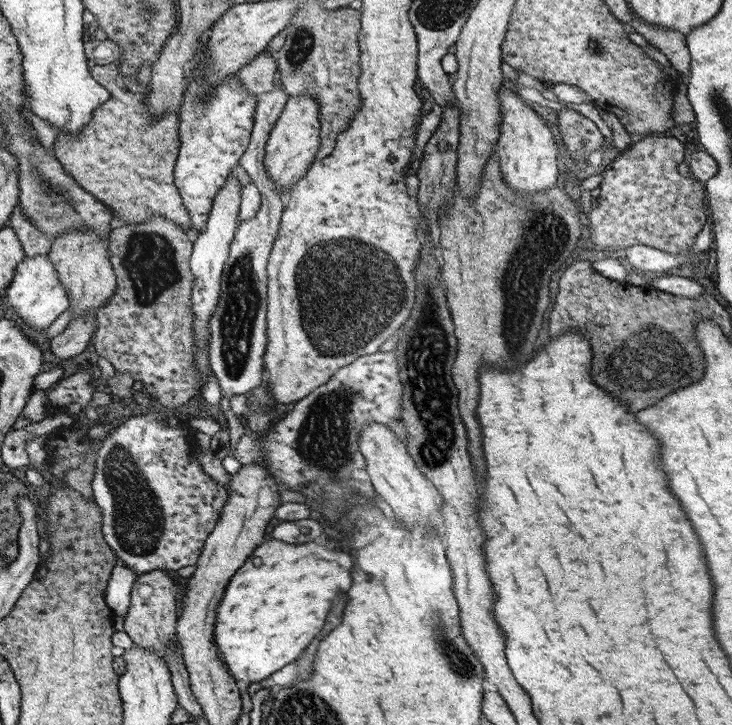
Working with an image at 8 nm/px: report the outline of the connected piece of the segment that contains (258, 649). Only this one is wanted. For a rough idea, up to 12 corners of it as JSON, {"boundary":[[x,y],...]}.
{"boundary":[[336,540],[261,543],[214,644],[236,681],[296,660],[352,562]]}

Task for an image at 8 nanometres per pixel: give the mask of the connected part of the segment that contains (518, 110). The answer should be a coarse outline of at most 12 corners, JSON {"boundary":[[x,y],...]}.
{"boundary":[[500,84],[502,178],[552,189],[558,143],[532,104]]}

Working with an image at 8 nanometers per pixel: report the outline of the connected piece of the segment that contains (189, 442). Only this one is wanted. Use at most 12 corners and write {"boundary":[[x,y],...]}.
{"boundary":[[162,409],[101,442],[91,486],[128,570],[196,565],[228,501]]}

